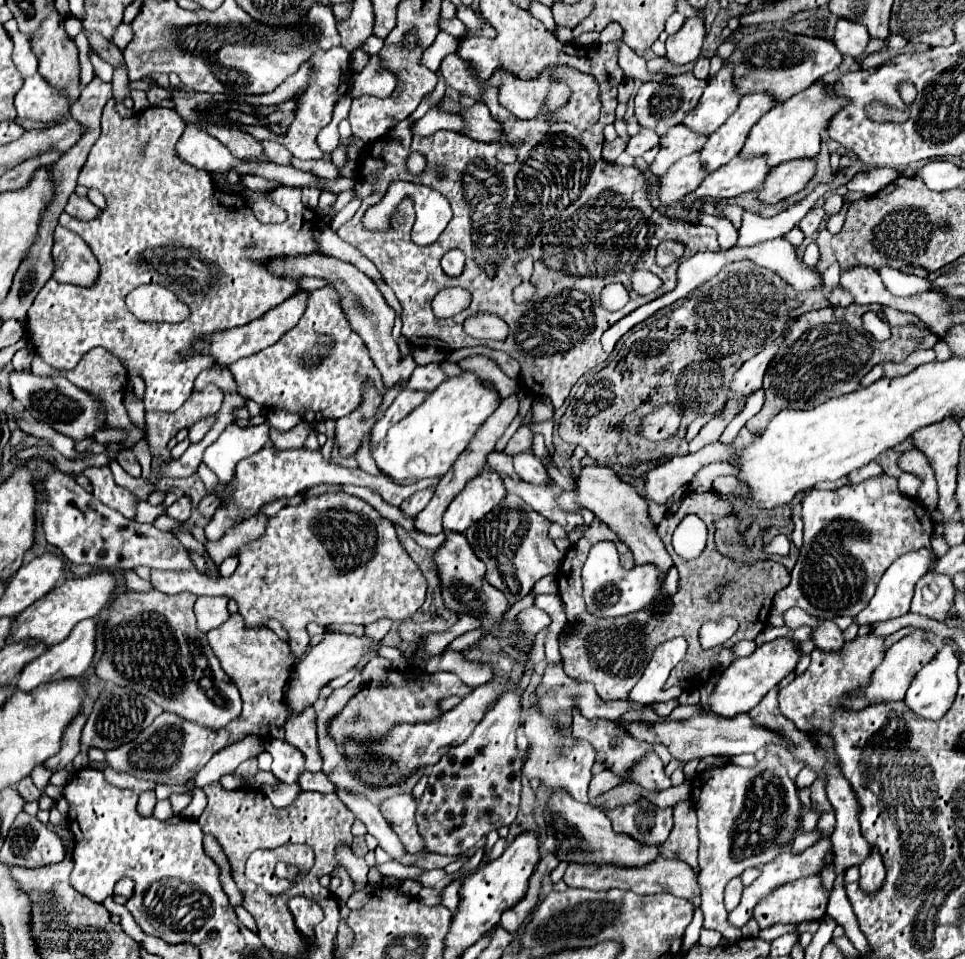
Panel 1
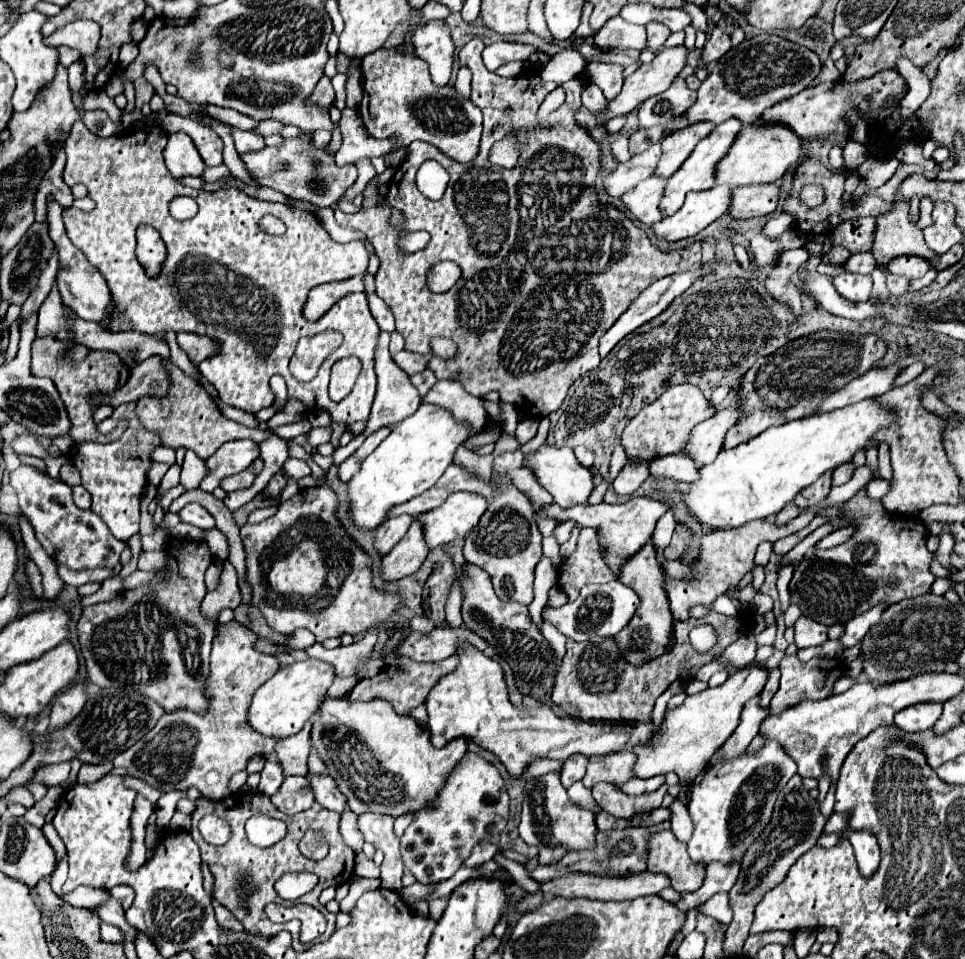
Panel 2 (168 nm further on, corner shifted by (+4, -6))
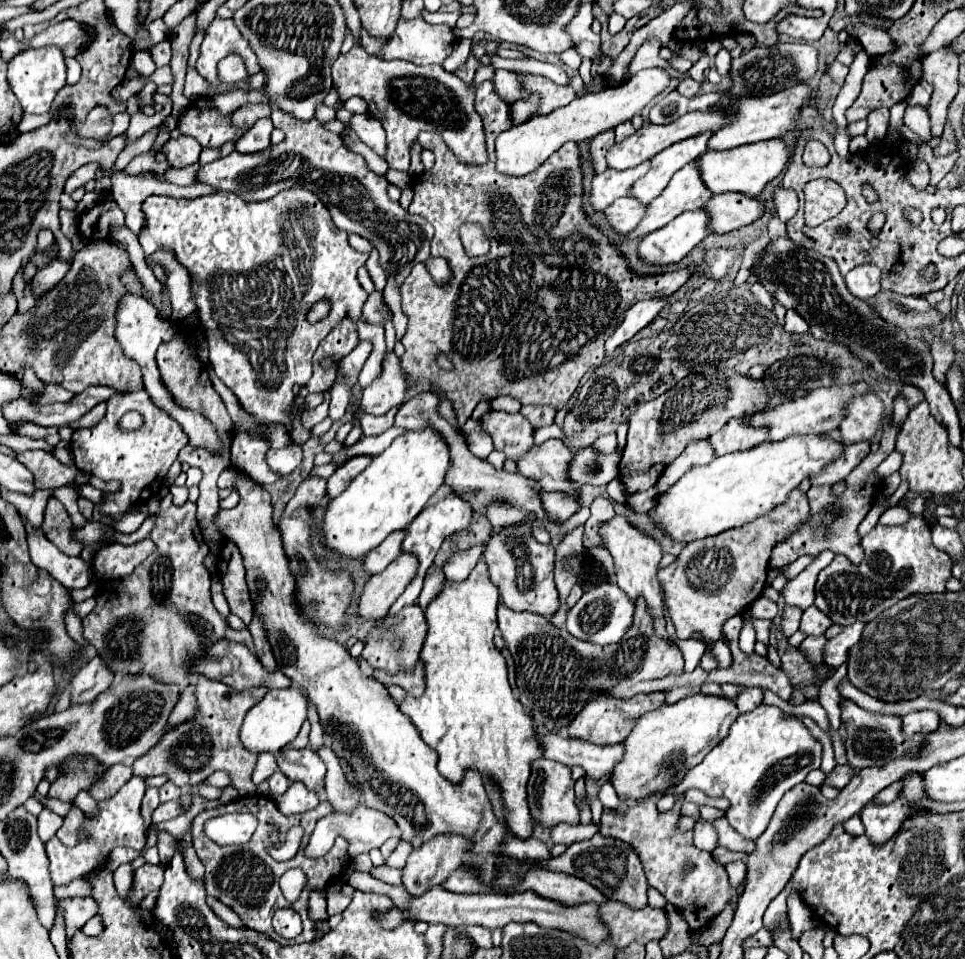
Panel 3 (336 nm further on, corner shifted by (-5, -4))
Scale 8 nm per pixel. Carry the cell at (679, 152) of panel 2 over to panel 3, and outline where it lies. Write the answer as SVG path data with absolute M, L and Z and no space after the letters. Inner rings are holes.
M704 132L700 136L692 136L688 140L680 140L660 154L652 158L652 166L646 176L634 182L630 194L642 200L644 204L652 202L670 182L670 178L688 162L696 160L700 154L706 152L706 142L710 140L712 132Z

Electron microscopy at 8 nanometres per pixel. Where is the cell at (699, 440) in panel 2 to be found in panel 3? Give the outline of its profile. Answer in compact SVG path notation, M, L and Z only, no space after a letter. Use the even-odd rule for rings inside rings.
M702 438L700 442L690 442L684 450L684 454L680 454L674 462L670 462L664 470L664 474L660 476L656 488L662 494L664 490L668 490L668 486L672 486L686 470L694 468L694 466L706 466L708 462L712 462L716 458L716 452L712 450L712 444L708 442L708 438Z

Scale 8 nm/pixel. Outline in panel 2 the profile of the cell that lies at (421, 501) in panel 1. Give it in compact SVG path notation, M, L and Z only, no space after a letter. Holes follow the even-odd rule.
M399 516L399 518L389 518L387 524L381 524L375 530L375 552L379 556L389 554L391 548L405 536L411 522L413 522L411 516Z

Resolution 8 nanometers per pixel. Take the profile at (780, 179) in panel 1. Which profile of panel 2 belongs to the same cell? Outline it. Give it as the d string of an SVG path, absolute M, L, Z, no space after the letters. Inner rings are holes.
M757 184L757 186L741 186L731 190L731 206L729 216L735 220L769 216L777 208L779 186L773 184Z

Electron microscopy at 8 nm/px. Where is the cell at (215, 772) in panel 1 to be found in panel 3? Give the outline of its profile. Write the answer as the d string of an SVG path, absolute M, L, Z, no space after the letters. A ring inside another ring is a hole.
M161 831L158 834L157 848L162 864L167 864L175 853L176 839L169 833Z

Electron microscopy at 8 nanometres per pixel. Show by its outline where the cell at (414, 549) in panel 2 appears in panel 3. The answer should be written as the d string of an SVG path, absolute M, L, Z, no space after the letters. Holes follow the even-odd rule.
M400 554L386 570L372 576L360 596L358 614L362 618L384 618L388 608L404 592L408 582L416 576L416 558L412 554Z

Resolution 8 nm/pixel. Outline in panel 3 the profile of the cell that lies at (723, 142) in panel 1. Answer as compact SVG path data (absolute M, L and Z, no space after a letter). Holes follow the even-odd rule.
M700 158L686 164L680 172L672 176L662 194L650 202L648 212L638 228L628 234L630 238L642 238L652 230L658 230L660 226L666 226L670 220L686 210L702 208L708 198L712 198L712 192L704 186L704 180L700 178L700 170L696 170L696 162L700 162Z

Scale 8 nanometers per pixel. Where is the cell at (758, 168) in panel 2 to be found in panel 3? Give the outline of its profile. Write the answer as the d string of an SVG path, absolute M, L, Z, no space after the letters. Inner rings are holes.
M764 140L764 142L754 142L754 144L742 144L730 150L722 152L708 152L700 160L700 172L704 184L712 190L712 194L722 194L722 192L742 192L748 196L758 196L768 182L772 182L788 164L790 160L790 146L780 140Z

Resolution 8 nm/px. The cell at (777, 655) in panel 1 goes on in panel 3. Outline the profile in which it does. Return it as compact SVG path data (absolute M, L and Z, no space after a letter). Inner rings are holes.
M694 694L678 700L676 704L664 704L660 710L644 714L638 720L630 736L626 738L626 752L622 762L614 768L610 782L622 800L644 800L654 792L664 792L684 778L692 766L700 764L708 750L718 746L738 718L738 706L726 696Z

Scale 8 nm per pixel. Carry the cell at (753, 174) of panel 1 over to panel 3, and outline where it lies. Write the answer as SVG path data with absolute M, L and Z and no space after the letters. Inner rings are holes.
M706 208L690 210L660 230L648 234L640 242L638 254L648 264L674 264L680 262L696 244L700 244L708 232L710 222Z

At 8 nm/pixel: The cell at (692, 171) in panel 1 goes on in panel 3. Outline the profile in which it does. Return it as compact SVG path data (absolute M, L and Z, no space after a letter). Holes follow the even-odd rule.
M624 196L618 198L614 204L610 204L604 214L608 218L608 222L618 230L618 232L632 232L640 218L644 218L644 210L648 208L648 204L640 202L638 198L632 196Z

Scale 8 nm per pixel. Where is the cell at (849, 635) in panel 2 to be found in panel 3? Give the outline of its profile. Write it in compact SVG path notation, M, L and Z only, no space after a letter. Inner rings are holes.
M854 622L852 626L846 626L838 636L828 640L824 646L824 664L838 668L842 662L848 660L848 650L860 642L864 630L864 622Z

